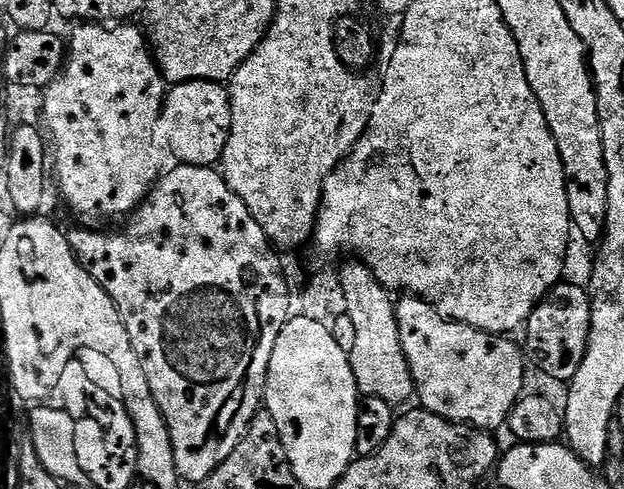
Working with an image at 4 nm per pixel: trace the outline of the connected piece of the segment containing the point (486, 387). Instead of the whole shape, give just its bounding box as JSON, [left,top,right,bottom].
[396,297,526,432]

